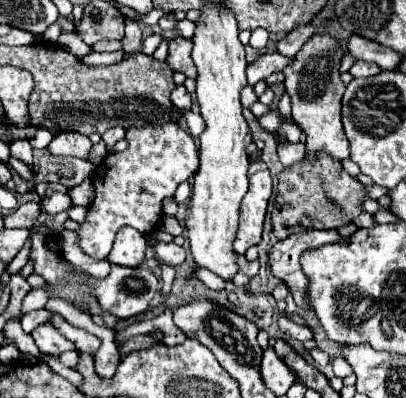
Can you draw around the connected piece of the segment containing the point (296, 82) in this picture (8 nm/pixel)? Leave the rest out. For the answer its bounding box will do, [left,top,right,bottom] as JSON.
[283,33,349,161]

